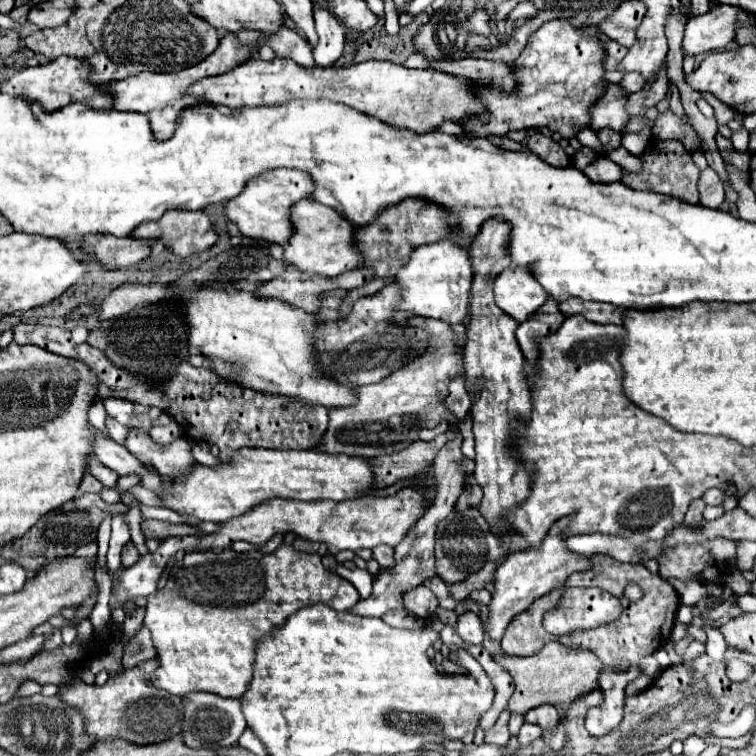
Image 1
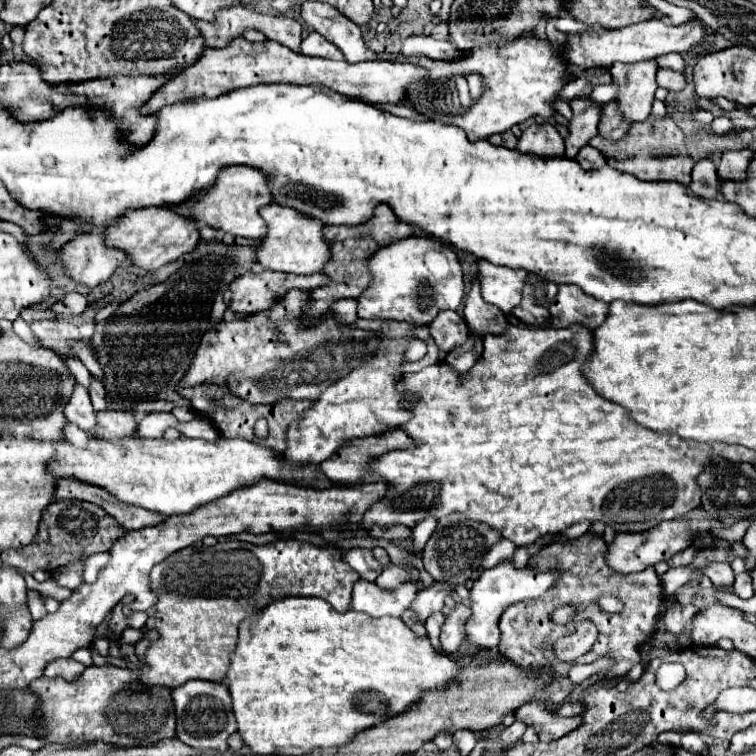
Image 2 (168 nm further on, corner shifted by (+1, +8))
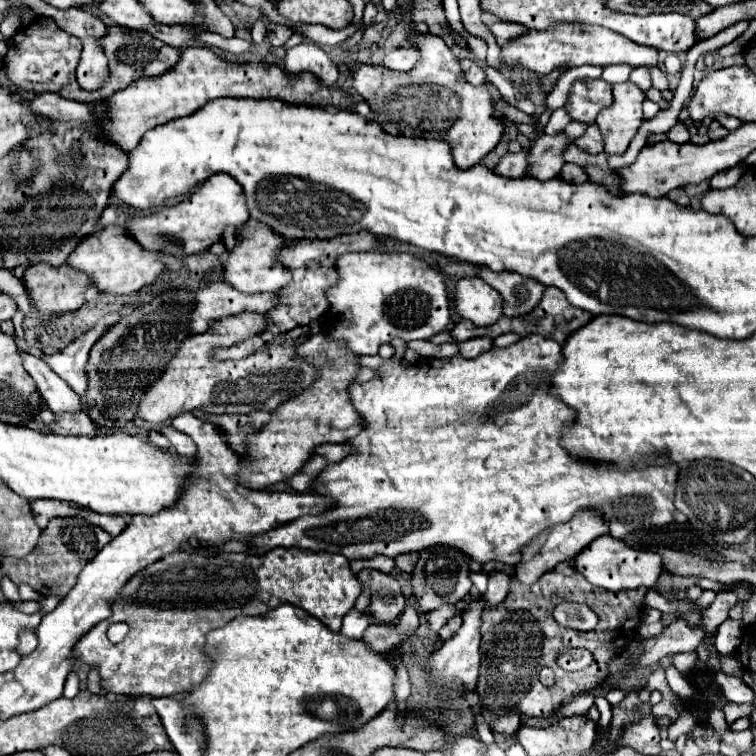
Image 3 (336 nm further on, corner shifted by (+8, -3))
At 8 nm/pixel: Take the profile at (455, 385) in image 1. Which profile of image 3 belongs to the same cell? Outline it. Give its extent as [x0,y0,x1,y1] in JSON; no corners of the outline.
[459,338,493,358]

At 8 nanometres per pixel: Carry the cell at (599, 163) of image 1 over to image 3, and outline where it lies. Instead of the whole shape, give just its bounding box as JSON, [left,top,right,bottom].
[561,164,587,184]

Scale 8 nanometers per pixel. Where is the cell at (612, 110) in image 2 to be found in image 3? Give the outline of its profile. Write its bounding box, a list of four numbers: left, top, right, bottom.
[575,124,603,154]

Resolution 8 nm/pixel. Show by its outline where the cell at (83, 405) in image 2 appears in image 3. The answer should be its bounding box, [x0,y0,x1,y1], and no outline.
[19,350,81,412]

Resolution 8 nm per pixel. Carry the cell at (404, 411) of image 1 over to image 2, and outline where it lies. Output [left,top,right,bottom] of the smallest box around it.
[284,319,430,461]

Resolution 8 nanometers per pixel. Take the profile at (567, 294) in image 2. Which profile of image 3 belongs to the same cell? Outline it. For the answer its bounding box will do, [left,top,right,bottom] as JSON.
[451,288,593,344]

